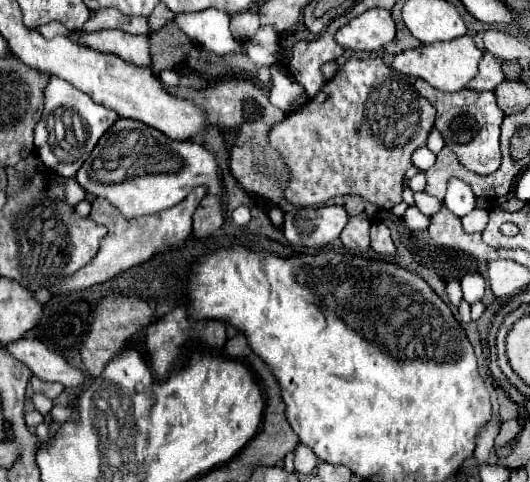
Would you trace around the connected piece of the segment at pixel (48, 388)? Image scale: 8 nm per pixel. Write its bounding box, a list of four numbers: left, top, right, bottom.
[30,379,64,399]

